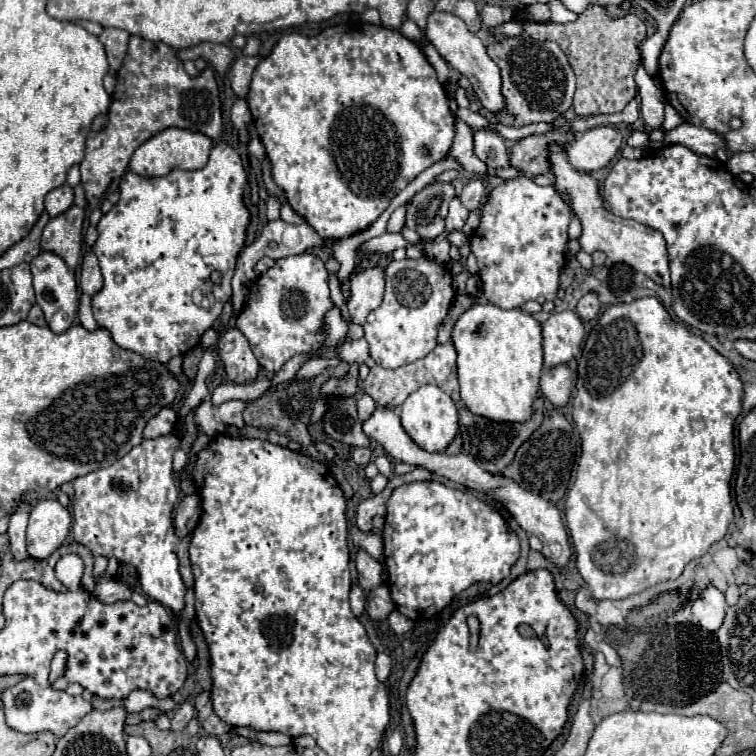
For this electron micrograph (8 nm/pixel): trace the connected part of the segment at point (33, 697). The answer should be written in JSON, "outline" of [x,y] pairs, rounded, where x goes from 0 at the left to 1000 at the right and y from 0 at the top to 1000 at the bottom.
{"outline":[[[33,896],[28,903],[12,909],[4,919],[4,935],[9,959],[28,970],[52,970],[67,967],[73,975],[83,975],[94,962],[99,962],[123,935],[107,919],[94,922],[86,914],[73,914],[67,909],[52,909],[41,896]]]}

